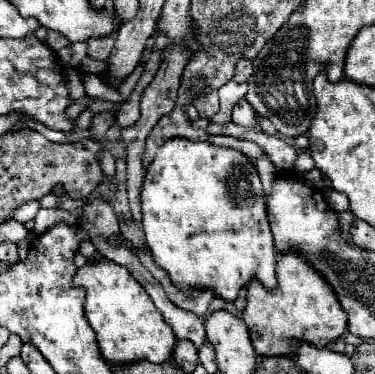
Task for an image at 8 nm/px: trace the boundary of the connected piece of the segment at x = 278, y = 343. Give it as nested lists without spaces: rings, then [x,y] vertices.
[[[285,253],[277,259],[277,289],[269,291],[259,281],[251,281],[247,287],[247,307],[243,309],[243,321],[249,327],[253,347],[261,357],[295,355],[299,343],[311,343],[313,347],[327,347],[347,331],[345,311],[337,303],[337,297],[325,279],[317,275],[297,253]]]

